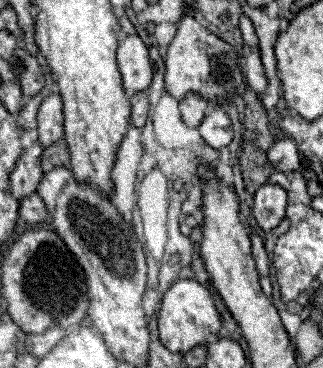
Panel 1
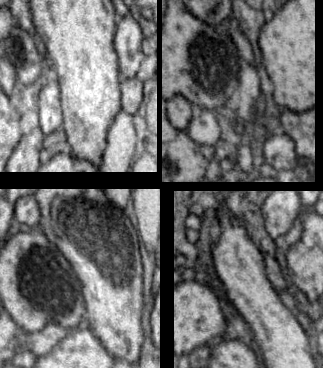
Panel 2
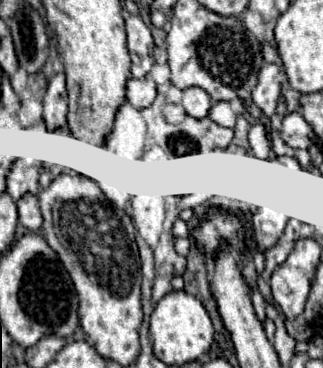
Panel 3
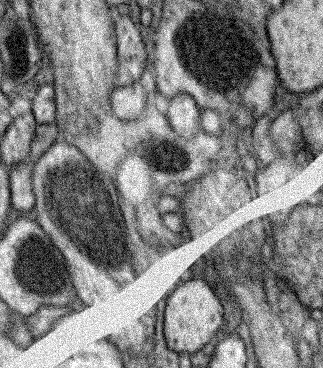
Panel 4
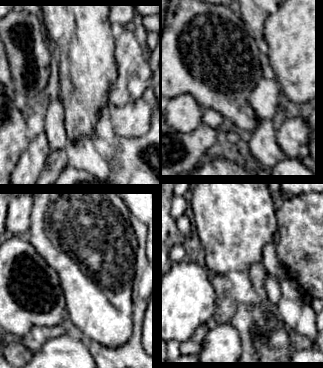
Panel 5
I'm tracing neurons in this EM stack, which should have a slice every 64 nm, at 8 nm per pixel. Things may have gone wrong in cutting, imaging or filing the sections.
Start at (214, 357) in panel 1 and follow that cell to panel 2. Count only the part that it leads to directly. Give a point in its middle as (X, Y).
(232, 364)

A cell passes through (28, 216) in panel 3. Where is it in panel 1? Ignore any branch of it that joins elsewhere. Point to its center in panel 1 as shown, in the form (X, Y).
(32, 209)

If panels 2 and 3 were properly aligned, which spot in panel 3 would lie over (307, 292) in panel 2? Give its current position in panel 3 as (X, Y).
(284, 316)

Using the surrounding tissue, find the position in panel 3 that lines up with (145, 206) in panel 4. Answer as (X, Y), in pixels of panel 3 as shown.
(158, 233)

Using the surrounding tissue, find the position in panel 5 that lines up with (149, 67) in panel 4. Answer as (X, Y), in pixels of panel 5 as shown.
(152, 85)

